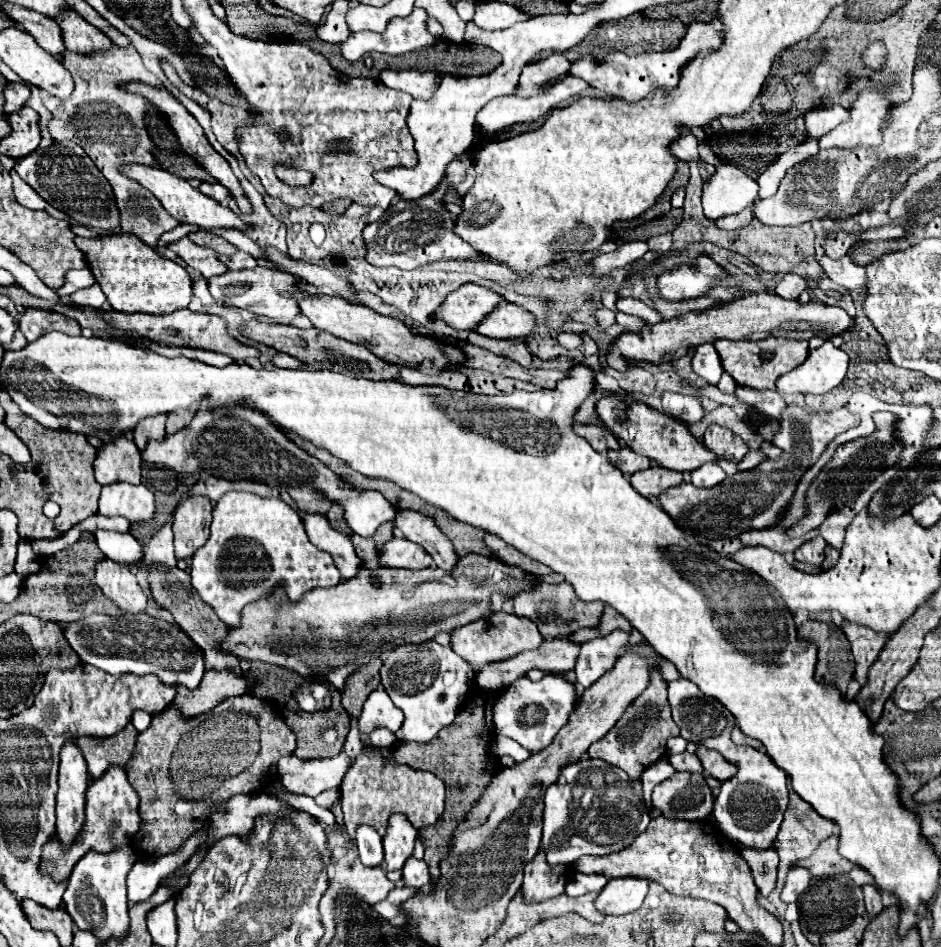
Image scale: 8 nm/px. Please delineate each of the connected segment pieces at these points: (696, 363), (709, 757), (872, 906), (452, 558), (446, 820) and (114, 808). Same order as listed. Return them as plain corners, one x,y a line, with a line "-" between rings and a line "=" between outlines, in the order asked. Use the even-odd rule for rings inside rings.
706,343
696,347
696,354
694,354
694,360
692,360
692,368
708,384
718,384
724,368
720,364
720,356
718,356
714,344
=
698,746
696,756
700,758
704,770
706,770
710,776
718,778
720,782
730,780
730,778
736,774
736,764
728,762
728,760
726,760
720,752
716,752
716,750
710,750
710,748
706,748
706,746
=
870,884
862,886
864,890
864,902
866,902
866,910
868,914
874,918
876,914
882,912
882,900
880,900
880,892
876,892
876,888
872,888
=
398,512
394,518
396,528
412,542
420,544
436,562
438,568
452,572
456,568
456,562
460,560
454,544
436,528
428,516
420,516
420,512
=
476,688
468,698
468,702
474,708
472,714
468,714
468,710
460,710
456,720
450,726
442,728
436,734
436,738
432,738
432,742
428,742
428,744
404,742
394,752
394,758
396,758
398,764
408,764
408,766
418,768
418,770
430,770
432,774
436,774
440,780
446,782
446,788
456,788
446,800
444,816
434,826
428,826
428,828
420,830
422,842
426,846
424,860
430,866
430,876
432,878
438,878
438,864
446,854
448,840
450,840
450,834
452,834
454,826
460,824
460,820
464,820
468,808
472,808
476,798
482,796
482,792
484,792
484,788
490,780
490,776
484,776
482,766
484,766
484,760
490,756
490,744
494,740
492,722
490,722
490,706
492,706
494,700
498,700
498,696
500,696
498,692
496,692
496,696
492,696
492,694
480,692
-
478,734
482,734
482,738
=
112,768
104,772
104,780
92,780
86,796
86,824
84,832
76,838
76,844
68,852
56,844
56,836
48,842
48,848
44,848
44,856
48,858
44,872
48,872
54,880
66,880
74,868
74,864
88,852
108,854
118,848
124,848
130,844
132,834
140,828
140,816
138,816
138,794
132,788
132,784
126,778
126,772
120,772
120,768

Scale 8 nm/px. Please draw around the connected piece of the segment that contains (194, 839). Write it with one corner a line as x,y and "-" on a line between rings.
203,827
191,834
182,844
182,850
176,854
150,856
150,858
138,860
128,874
128,900
132,904
148,900
160,886
160,880
172,874
191,856
198,843
206,837
206,833
207,829

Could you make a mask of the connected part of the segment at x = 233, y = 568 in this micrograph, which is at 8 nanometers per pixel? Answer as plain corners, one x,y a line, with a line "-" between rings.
226,492
214,506
212,516
212,534
192,556
190,576
198,596
214,608
226,626
236,626
242,608
270,596
276,586
284,586
290,604
294,604
304,592
330,588
342,580
332,556
308,540
300,514
278,498

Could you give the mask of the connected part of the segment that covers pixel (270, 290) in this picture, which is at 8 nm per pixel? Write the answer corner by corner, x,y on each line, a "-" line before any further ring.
256,266
252,270
240,270
240,272
224,272
220,276
208,278
208,290
216,302
244,308
256,316
266,316
270,322
290,324
294,316
300,314
300,310
296,308
296,300
288,300
280,296
280,288
298,288
298,286
290,274
266,266

